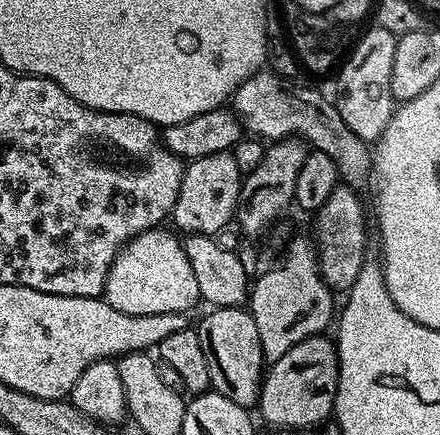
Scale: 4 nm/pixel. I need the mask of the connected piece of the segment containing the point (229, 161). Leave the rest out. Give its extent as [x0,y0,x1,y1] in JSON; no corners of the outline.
[172,151,244,236]

